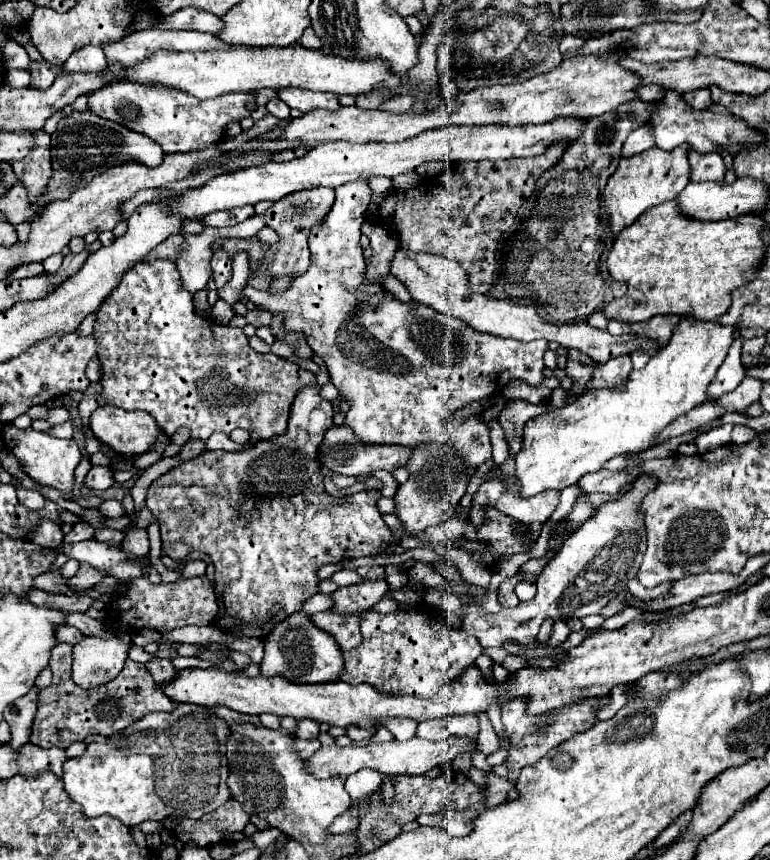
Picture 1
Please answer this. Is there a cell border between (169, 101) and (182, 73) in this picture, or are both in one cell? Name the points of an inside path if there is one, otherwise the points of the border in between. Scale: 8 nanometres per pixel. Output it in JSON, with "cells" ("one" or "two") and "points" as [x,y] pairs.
{"cells":"two","points":[[124,79],[129,80],[130,83],[142,84],[143,86],[165,87],[174,91],[186,92],[199,100],[218,98],[228,93],[253,92]]}

